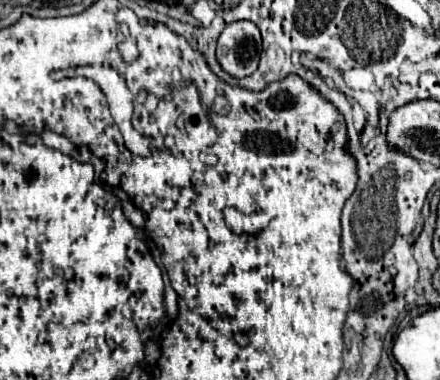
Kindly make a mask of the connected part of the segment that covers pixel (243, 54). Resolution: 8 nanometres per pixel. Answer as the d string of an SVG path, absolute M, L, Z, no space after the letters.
M253 22L229 24L217 42L217 62L233 78L251 76L259 66L261 34Z

